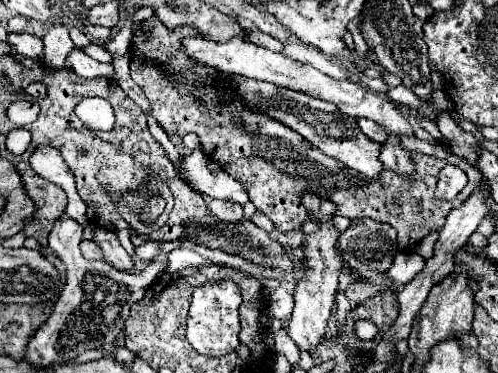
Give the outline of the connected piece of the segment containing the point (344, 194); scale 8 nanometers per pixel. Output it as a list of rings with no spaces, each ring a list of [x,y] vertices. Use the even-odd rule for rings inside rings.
[[[156,16],[144,20],[142,24],[144,24],[142,30],[148,32],[148,36],[146,38],[140,34],[132,36],[130,76],[150,100],[152,116],[160,122],[160,126],[166,130],[168,136],[184,136],[188,132],[198,134],[204,154],[210,160],[218,162],[222,170],[226,170],[244,184],[254,206],[274,222],[278,232],[296,230],[304,220],[308,220],[304,206],[300,206],[300,194],[312,192],[332,200],[338,206],[338,216],[372,218],[378,222],[388,222],[398,230],[402,238],[400,250],[406,250],[416,246],[430,232],[438,232],[440,226],[444,226],[446,214],[460,207],[482,180],[480,171],[466,164],[462,158],[456,158],[454,154],[450,154],[444,160],[424,154],[412,154],[416,162],[416,174],[412,176],[412,180],[400,178],[396,172],[386,168],[376,182],[368,182],[368,178],[360,178],[360,174],[348,170],[342,162],[320,152],[316,146],[306,142],[292,128],[240,102],[240,98],[236,98],[232,90],[220,94],[218,112],[208,114],[200,96],[192,92],[178,92],[176,88],[178,80],[184,80],[184,84],[188,86],[202,88],[206,84],[216,84],[216,78],[220,78],[220,86],[224,86],[226,90],[228,86],[232,86],[228,78],[222,78],[220,70],[194,62],[194,58],[184,54],[186,52],[182,48],[184,38],[192,38],[192,36],[206,38],[206,36],[200,34],[194,26],[178,26],[174,30],[168,30]],[[160,68],[174,74],[176,80],[164,76]],[[446,164],[460,166],[468,176],[467,185],[454,200],[440,200],[434,195],[438,174]]]

